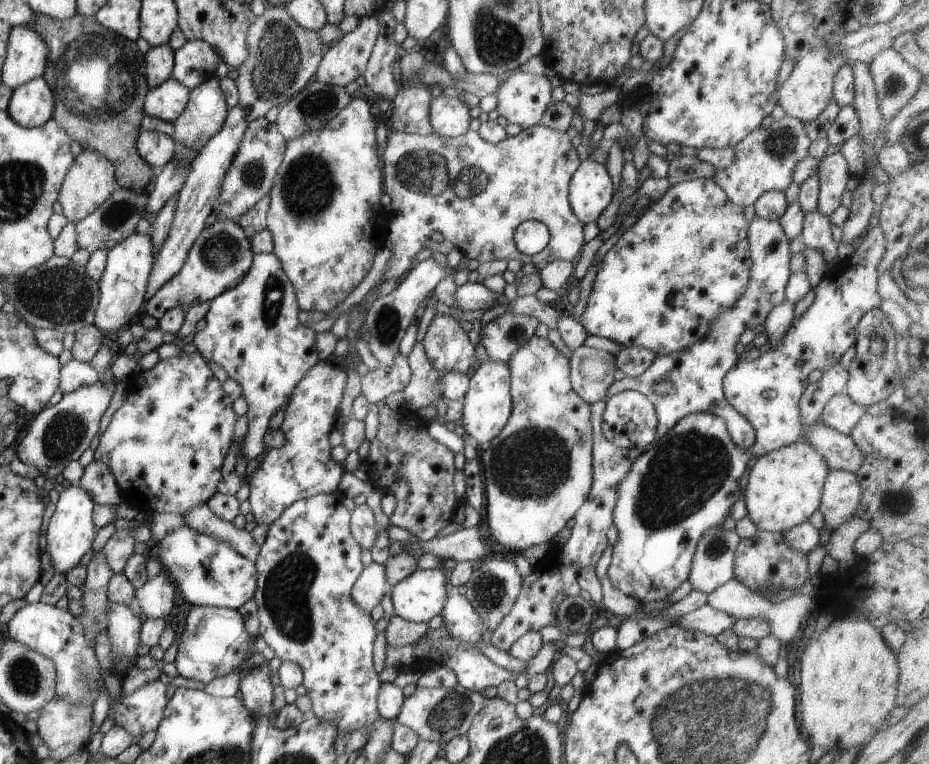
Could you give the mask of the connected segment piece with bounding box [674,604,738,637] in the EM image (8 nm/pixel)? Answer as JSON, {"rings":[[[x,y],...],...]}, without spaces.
{"rings":[[[706,604],[694,612],[676,618],[675,626],[682,629],[702,632],[718,637],[722,632],[729,630],[738,619],[727,613],[715,610]]]}

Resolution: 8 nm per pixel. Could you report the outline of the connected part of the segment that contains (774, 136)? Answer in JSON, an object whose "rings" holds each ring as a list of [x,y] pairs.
{"rings":[[[787,115],[772,122],[768,128],[758,128],[750,132],[737,146],[734,146],[733,163],[724,169],[716,169],[710,178],[733,204],[742,208],[754,205],[767,191],[785,192],[793,182],[793,173],[798,162],[809,156],[809,140],[805,124]]]}

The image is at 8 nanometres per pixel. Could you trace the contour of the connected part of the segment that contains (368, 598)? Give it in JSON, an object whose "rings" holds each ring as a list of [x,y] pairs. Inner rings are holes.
{"rings":[[[372,562],[363,568],[353,585],[353,602],[361,610],[371,612],[392,590],[393,586],[388,583],[384,564]]]}

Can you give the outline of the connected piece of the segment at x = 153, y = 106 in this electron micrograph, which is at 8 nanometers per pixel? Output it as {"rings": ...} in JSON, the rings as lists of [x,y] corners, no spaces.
{"rings":[[[171,77],[161,86],[150,88],[145,97],[145,115],[174,123],[186,109],[190,92],[191,90],[184,86],[184,84],[181,84],[178,80]]]}

